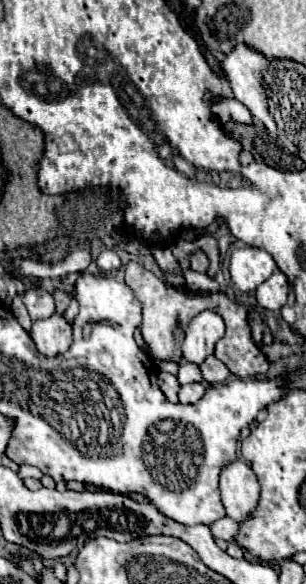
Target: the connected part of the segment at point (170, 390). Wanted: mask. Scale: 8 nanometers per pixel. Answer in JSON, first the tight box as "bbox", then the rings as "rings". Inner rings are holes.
{"bbox":[158,372,178,402],"rings":[[[160,372],[158,374],[158,384],[160,384],[160,390],[164,392],[164,396],[170,400],[170,402],[178,402],[178,378],[174,374],[168,374],[168,372]]]}

